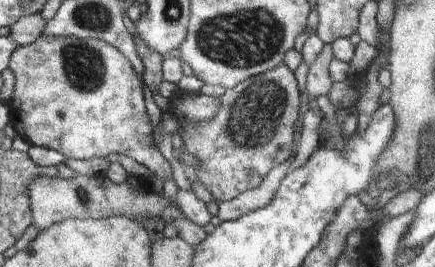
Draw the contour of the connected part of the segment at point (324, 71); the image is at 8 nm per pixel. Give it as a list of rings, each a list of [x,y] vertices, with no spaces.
[[[325,45],[316,60],[309,66],[307,71],[307,93],[309,94],[310,103],[306,108],[313,104],[315,99],[320,95],[327,95],[331,89],[331,77],[329,76],[329,63],[334,59],[334,53],[330,45]]]

